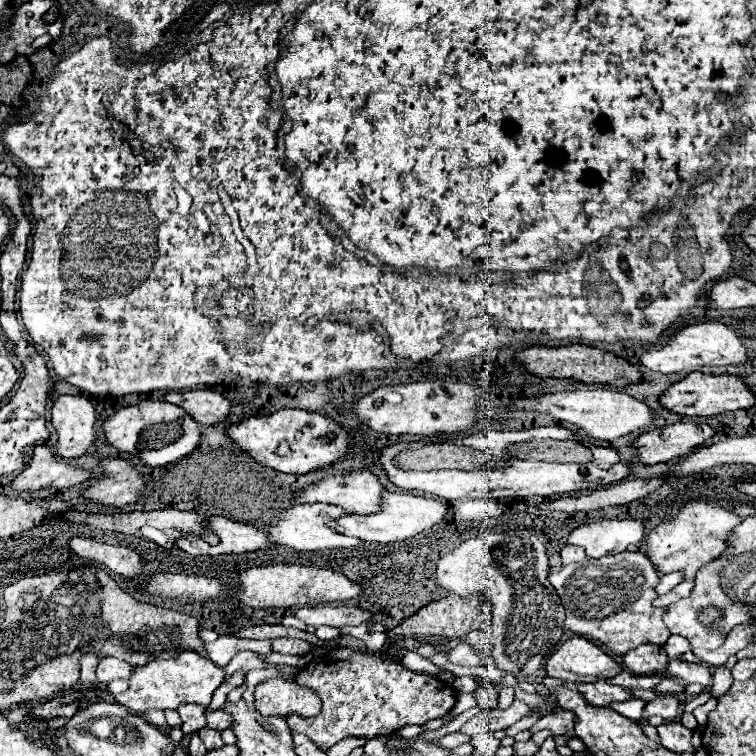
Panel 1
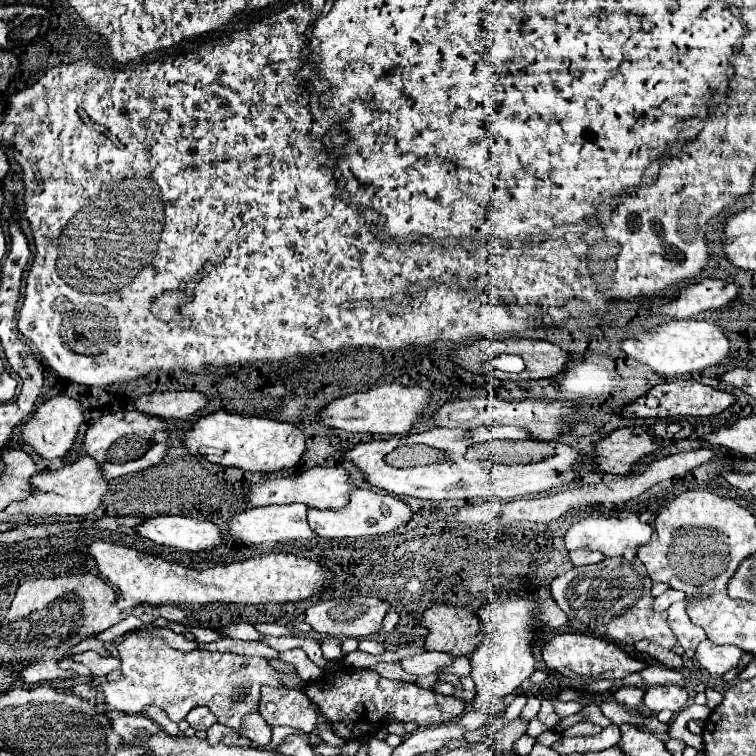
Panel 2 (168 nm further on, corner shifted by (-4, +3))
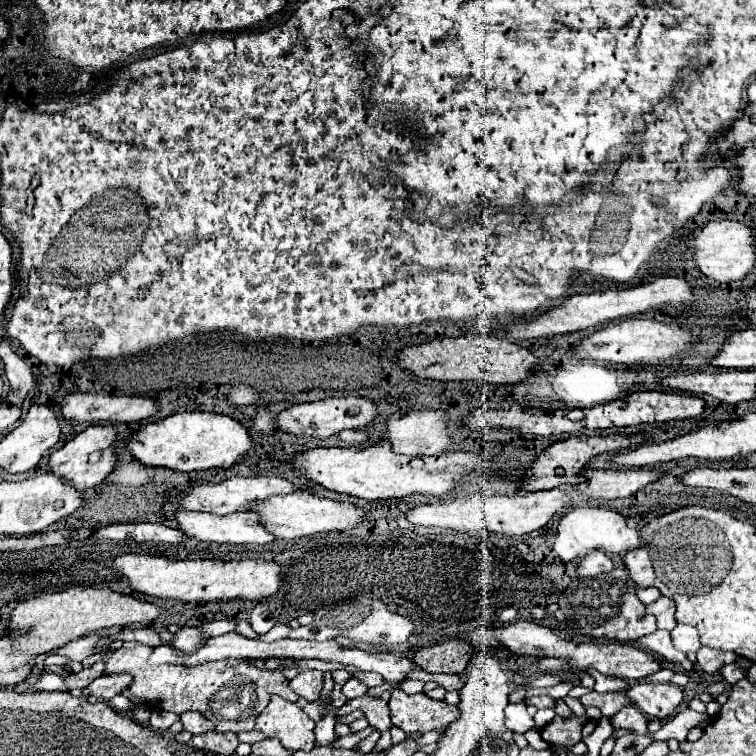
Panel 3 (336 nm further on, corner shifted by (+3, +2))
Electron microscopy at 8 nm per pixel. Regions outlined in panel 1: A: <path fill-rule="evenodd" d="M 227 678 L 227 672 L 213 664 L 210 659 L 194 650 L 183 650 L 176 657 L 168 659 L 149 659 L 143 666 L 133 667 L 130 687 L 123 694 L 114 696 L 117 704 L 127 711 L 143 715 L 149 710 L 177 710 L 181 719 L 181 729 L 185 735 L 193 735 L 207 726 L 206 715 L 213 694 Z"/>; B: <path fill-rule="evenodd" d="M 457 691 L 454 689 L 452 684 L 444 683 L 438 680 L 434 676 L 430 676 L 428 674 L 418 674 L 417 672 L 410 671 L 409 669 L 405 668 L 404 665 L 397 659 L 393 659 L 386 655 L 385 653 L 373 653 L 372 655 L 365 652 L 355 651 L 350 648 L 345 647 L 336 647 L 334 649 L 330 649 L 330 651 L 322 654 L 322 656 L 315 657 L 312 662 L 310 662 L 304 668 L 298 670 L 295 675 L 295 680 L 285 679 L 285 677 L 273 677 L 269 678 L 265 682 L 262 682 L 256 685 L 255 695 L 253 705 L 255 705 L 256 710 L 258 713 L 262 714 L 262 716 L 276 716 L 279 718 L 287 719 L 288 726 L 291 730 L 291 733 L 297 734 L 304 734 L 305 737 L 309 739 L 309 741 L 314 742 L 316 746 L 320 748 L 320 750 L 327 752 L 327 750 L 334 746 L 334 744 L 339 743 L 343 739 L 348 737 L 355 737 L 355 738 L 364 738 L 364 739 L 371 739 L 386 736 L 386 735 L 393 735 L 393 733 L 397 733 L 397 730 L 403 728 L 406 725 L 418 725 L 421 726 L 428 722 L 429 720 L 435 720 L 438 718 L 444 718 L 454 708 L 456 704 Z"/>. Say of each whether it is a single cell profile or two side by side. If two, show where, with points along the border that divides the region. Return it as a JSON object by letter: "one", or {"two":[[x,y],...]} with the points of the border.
{"A":{"two":[[176,709],[181,704],[188,702],[196,703],[206,709]]},"B":{"two":[[295,680],[316,695],[321,707],[315,716],[301,717],[294,713],[287,719]]}}

